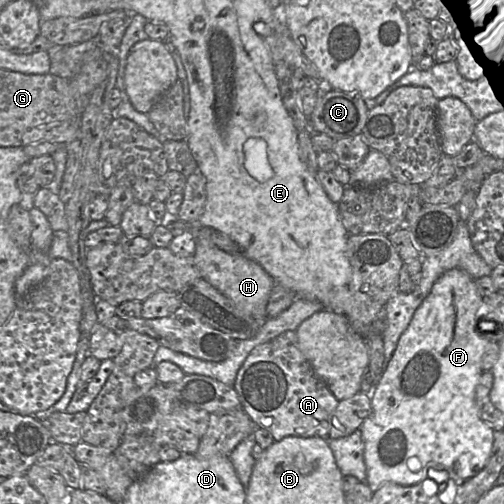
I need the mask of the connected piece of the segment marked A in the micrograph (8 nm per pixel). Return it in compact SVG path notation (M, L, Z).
M286 331L255 347L239 369L234 388L243 410L257 427L268 430L275 441L287 436L327 438L331 427L331 416L339 403L329 388L315 375L311 365L301 353L295 331Z

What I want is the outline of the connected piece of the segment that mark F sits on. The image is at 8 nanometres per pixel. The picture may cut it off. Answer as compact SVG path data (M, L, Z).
M451 269L451 270L446 271L444 274L442 274L438 278L438 280L433 284L429 294L424 298L420 306L414 312L413 317L408 327L402 333L402 335L400 336L398 340L397 346L393 352L393 355L390 361L388 362L387 366L384 368L383 374L377 384L376 390L373 392L371 396L371 399L372 399L371 400L371 414L368 416L368 418L365 419L365 421L363 422L361 426L362 439L364 441L364 459L365 459L365 464L367 468L367 484L369 485L372 492L375 492L376 490L378 490L385 483L396 483L402 486L412 486L412 485L416 485L419 483L422 484L422 482L425 481L427 478L433 479L439 485L442 482L448 481L448 480L453 480L456 484L461 485L466 480L471 479L475 477L476 475L478 475L486 466L489 460L491 451L492 451L493 444L494 444L494 432L495 431L489 424L487 424L481 419L479 412L478 412L477 405L476 405L476 401L475 401L476 387L479 382L480 376L483 372L482 370L483 353L485 351L486 345L488 344L488 342L490 342L481 332L482 307L483 307L483 298L478 292L475 280L470 275L468 275L466 272L460 269Z

